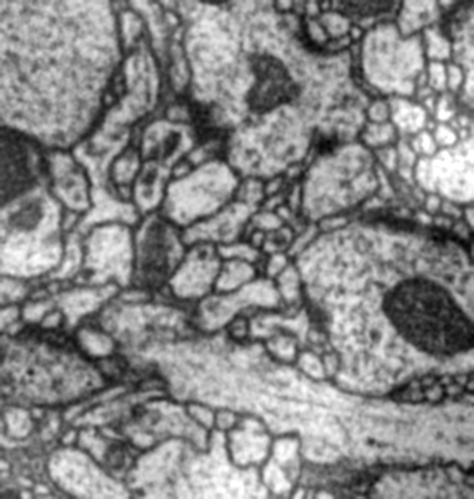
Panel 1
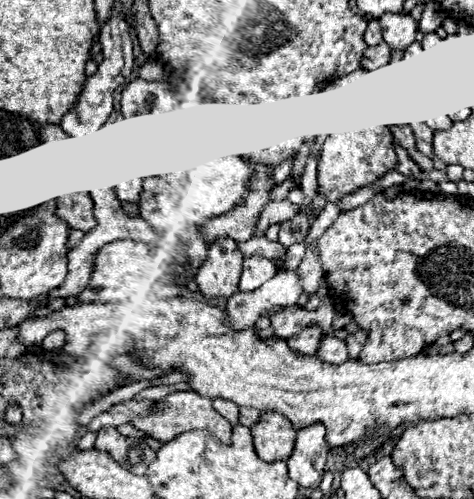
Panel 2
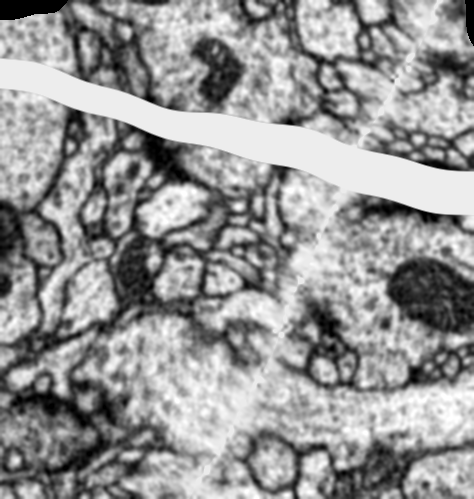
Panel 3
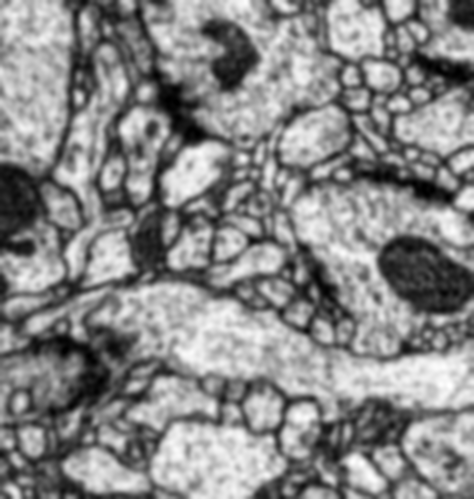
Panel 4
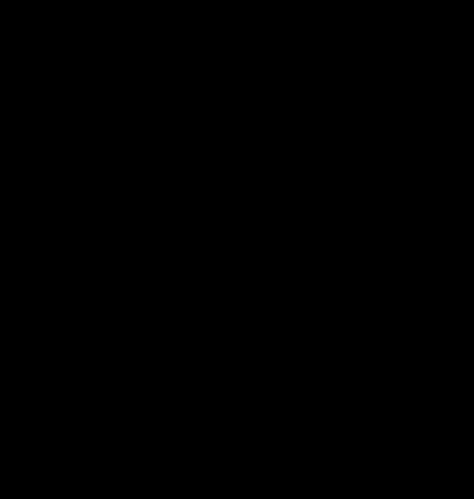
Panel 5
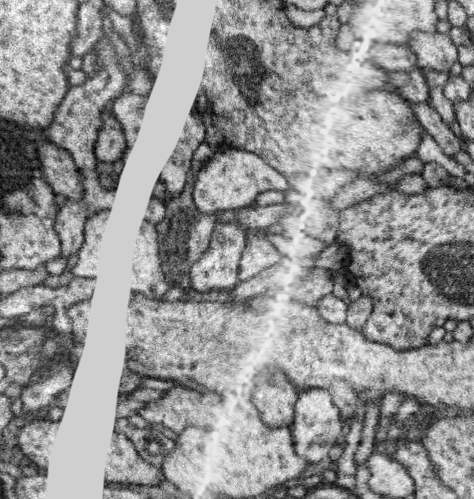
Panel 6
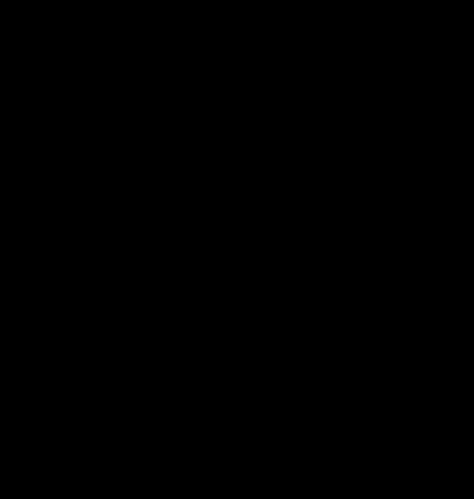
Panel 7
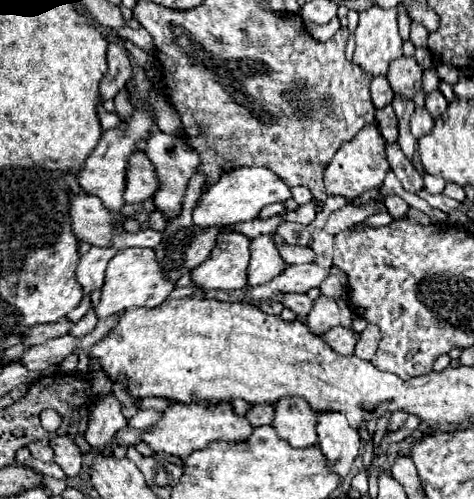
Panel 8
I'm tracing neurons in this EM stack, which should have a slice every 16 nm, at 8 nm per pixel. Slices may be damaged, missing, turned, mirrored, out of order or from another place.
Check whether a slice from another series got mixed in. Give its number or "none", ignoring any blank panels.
none

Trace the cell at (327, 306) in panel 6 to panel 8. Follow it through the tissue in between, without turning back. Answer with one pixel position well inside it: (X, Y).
(343, 340)

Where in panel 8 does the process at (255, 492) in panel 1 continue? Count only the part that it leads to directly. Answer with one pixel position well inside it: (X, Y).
(255, 486)

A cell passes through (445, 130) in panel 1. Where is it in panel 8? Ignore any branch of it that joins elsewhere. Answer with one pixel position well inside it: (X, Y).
(436, 103)

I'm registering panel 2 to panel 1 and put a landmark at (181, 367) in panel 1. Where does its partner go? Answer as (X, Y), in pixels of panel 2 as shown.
(209, 362)

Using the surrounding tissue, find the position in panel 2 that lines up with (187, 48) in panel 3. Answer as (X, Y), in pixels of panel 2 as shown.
(209, 11)

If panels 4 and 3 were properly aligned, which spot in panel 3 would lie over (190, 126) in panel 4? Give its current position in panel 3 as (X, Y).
(171, 168)

